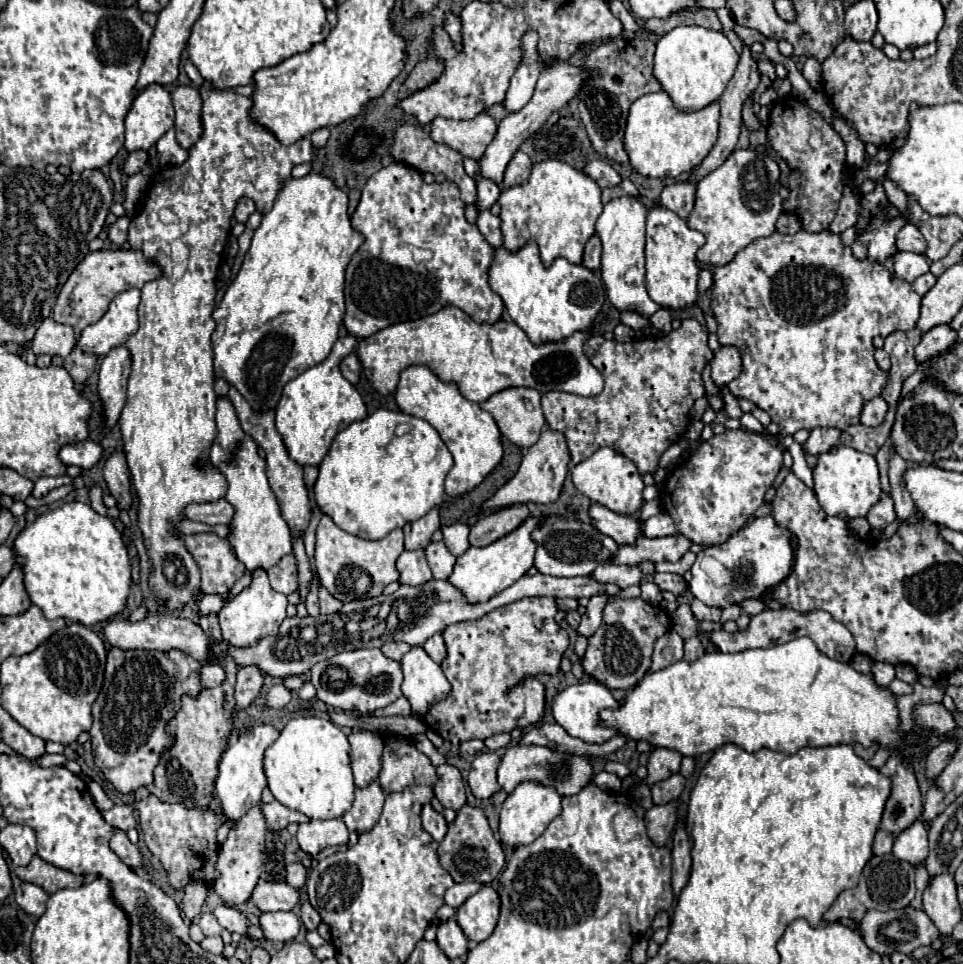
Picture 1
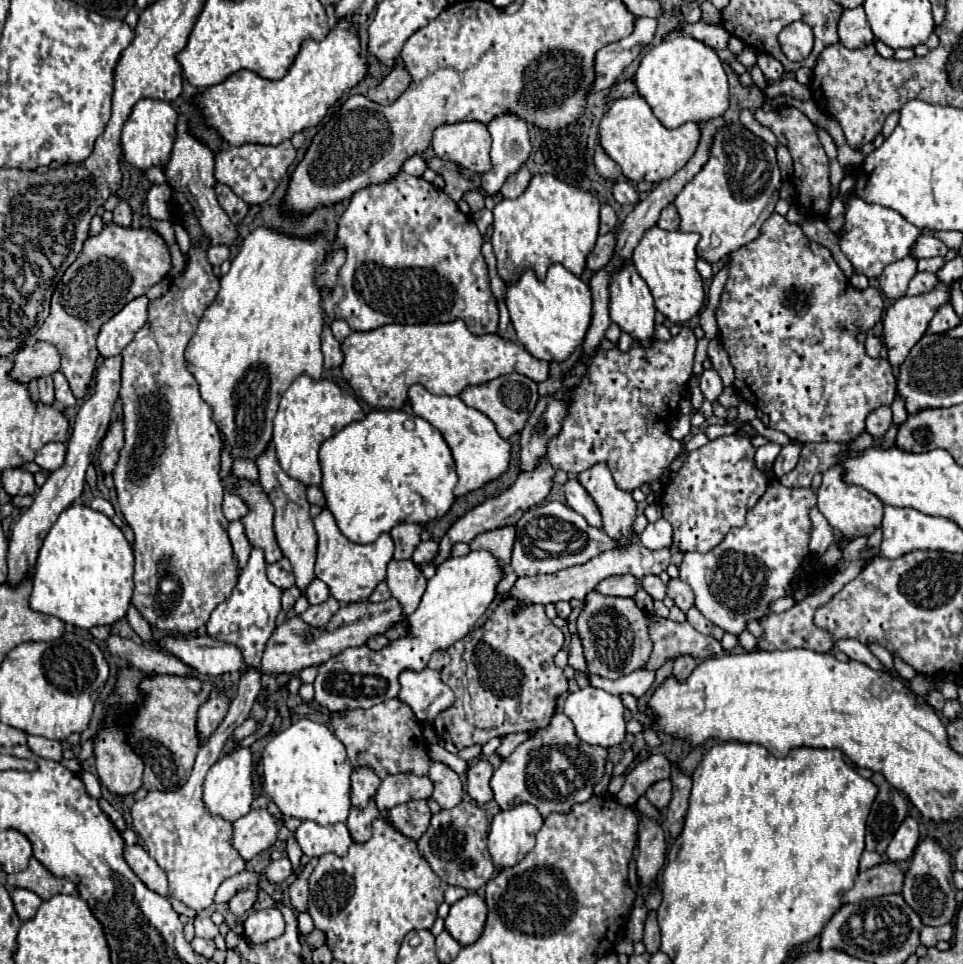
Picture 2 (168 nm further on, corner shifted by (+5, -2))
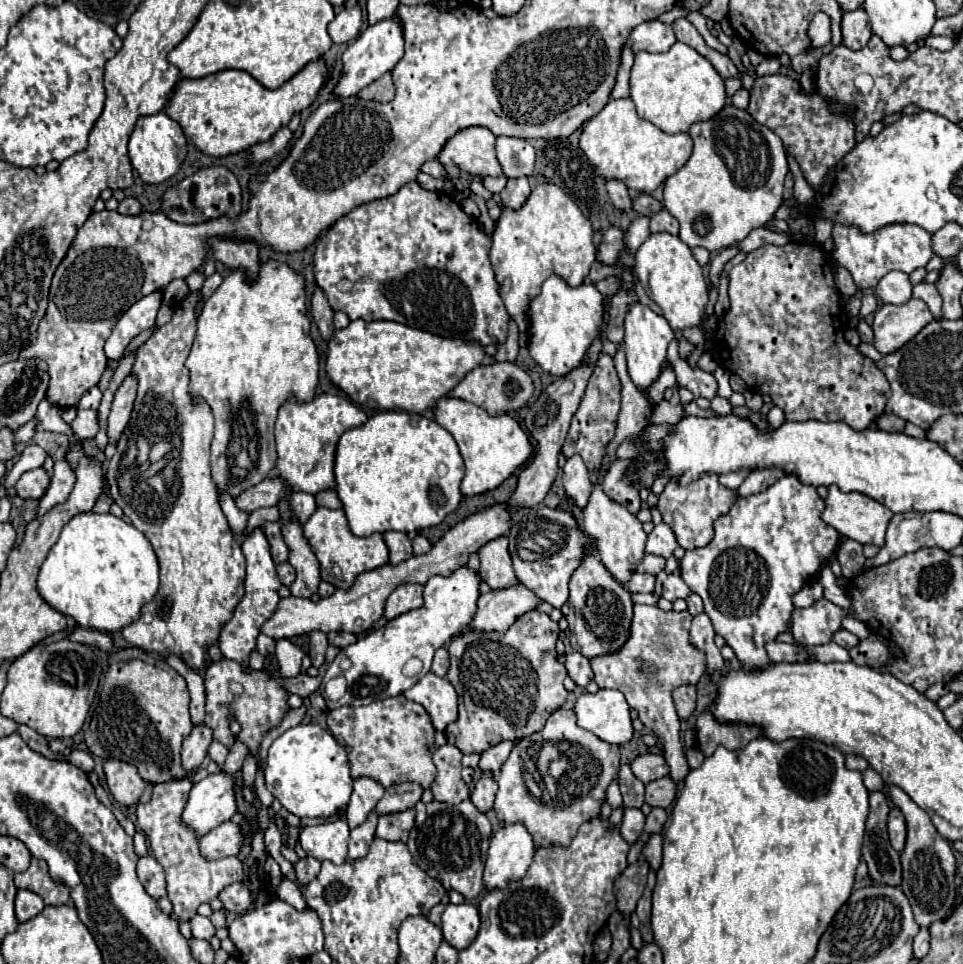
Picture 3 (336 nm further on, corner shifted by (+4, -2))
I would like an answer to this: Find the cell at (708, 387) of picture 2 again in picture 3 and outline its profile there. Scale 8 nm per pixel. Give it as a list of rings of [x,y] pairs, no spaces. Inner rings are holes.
[[[672,344],[668,346],[668,362],[672,362],[674,366],[674,372],[676,372],[676,380],[678,384],[686,386],[694,398],[708,398],[712,400],[716,396],[716,378],[710,374],[710,372],[704,372],[700,368],[692,368],[684,358],[680,358],[678,354],[678,344]]]

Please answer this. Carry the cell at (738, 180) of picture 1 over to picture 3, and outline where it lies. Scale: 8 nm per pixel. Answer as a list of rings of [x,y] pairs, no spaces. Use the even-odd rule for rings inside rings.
[[[726,104],[716,116],[710,120],[692,124],[688,130],[694,152],[690,160],[664,182],[664,208],[680,222],[680,238],[690,246],[704,246],[706,250],[714,252],[720,248],[728,248],[732,244],[742,242],[754,228],[764,226],[782,202],[784,192],[784,176],[788,172],[788,158],[782,146],[782,140],[768,128],[758,124],[746,110]],[[770,170],[770,178],[768,178]],[[698,218],[706,218],[700,226],[696,226]]]

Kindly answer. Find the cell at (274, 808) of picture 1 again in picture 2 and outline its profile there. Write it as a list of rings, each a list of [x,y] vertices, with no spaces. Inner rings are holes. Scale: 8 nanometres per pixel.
[[[251,810],[251,814],[233,822],[233,846],[243,860],[251,860],[255,854],[269,850],[279,836],[281,822],[267,810]]]

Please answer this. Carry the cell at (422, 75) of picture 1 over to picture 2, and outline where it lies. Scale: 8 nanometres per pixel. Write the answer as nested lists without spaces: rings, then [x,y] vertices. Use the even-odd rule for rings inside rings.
[[[395,66],[395,70],[375,88],[367,92],[367,98],[379,104],[393,104],[411,84],[411,74],[403,66]]]

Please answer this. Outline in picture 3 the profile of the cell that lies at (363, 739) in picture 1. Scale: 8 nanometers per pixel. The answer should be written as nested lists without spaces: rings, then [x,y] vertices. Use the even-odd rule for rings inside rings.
[[[370,778],[354,780],[354,792],[352,792],[352,798],[346,808],[346,820],[348,820],[350,830],[366,822],[368,814],[380,802],[382,794],[384,794],[384,788],[378,782],[370,780]]]

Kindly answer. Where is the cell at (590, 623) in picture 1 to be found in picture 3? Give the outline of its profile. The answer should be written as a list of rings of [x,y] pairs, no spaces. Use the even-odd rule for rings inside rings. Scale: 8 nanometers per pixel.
[[[570,652],[570,654],[566,656],[566,670],[568,670],[568,676],[570,676],[570,678],[576,682],[576,686],[580,686],[580,688],[586,688],[586,686],[590,684],[590,680],[594,678],[588,658],[584,658],[580,652]]]

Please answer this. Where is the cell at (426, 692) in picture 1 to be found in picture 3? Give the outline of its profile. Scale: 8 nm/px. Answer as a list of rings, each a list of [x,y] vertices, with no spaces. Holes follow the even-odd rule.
[[[434,672],[422,676],[410,690],[404,692],[404,696],[428,710],[436,730],[446,730],[446,726],[458,718],[458,694],[454,686]]]

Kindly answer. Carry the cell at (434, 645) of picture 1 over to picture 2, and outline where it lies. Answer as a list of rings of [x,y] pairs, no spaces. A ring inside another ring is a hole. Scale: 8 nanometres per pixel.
[[[437,650],[437,652],[431,654],[427,666],[433,668],[433,670],[441,670],[447,662],[449,662],[449,654],[447,654],[447,650]]]

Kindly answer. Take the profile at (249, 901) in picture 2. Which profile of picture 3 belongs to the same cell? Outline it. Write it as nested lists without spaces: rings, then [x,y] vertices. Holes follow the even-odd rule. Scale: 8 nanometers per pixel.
[[[234,882],[230,886],[226,886],[220,894],[218,894],[224,910],[234,912],[234,914],[242,914],[252,906],[252,898],[250,898],[250,890],[244,882]]]

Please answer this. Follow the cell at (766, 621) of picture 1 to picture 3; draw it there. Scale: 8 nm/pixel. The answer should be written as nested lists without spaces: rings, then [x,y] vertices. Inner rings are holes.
[[[634,604],[630,634],[622,648],[590,658],[594,682],[600,688],[620,690],[626,696],[630,708],[638,710],[642,724],[658,736],[664,746],[664,758],[670,766],[670,778],[674,782],[684,780],[690,770],[680,744],[680,718],[674,708],[672,690],[684,684],[698,684],[706,668],[704,654],[688,642],[690,622],[690,612],[664,612],[656,606]]]

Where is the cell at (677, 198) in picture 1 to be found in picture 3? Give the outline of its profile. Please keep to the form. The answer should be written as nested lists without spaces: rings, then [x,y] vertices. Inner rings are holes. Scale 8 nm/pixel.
[[[660,210],[660,214],[654,214],[650,218],[650,232],[668,232],[678,236],[678,222],[668,214],[668,210]]]

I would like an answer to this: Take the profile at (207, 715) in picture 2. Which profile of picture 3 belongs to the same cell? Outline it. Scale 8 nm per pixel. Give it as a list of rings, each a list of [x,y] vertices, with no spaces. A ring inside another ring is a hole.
[[[206,724],[196,726],[192,730],[192,734],[182,742],[182,768],[192,774],[196,768],[200,768],[200,764],[206,758],[206,750],[212,742],[212,730],[208,730]]]

